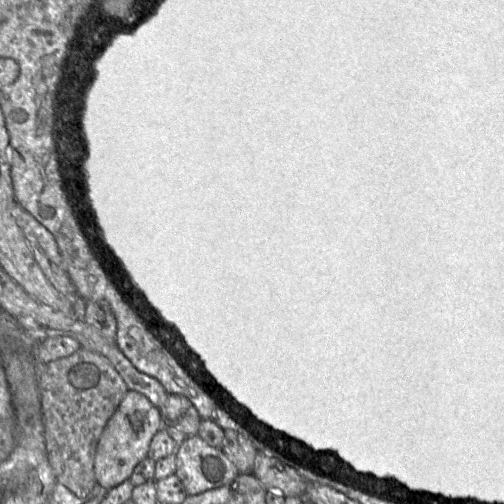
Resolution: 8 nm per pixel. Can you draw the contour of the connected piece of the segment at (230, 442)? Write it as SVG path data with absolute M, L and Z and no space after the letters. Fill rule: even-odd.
M223 430L224 440L221 450L234 464L239 473L252 473L257 450L252 443L233 430Z

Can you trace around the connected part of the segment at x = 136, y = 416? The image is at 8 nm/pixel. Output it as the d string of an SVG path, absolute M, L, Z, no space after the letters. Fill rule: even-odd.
M128 390L104 427L96 447L94 473L97 483L110 490L128 480L135 467L147 458L150 442L162 427L160 409L144 395Z

